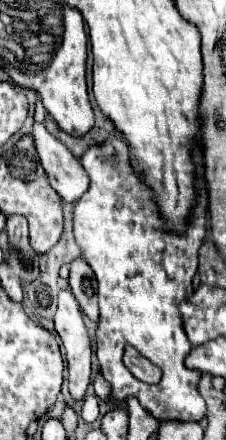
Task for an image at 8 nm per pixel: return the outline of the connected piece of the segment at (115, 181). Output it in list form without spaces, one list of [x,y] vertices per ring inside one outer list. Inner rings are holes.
[[[120,134],[108,138],[102,146],[90,148],[82,156],[82,166],[90,176],[88,192],[74,204],[74,236],[82,248],[84,260],[96,274],[98,280],[98,298],[100,298],[100,324],[96,330],[98,336],[98,362],[104,370],[104,378],[112,384],[112,396],[126,400],[128,396],[136,396],[138,402],[156,418],[156,420],[182,420],[182,422],[200,422],[206,416],[206,402],[198,392],[198,382],[202,372],[190,370],[184,366],[184,356],[190,352],[190,342],[184,334],[178,304],[192,294],[192,276],[198,268],[198,248],[206,236],[206,208],[208,208],[208,192],[202,192],[198,198],[198,208],[194,210],[192,222],[188,224],[184,234],[172,234],[160,230],[164,224],[160,214],[156,212],[156,204],[152,202],[150,188],[134,174],[130,164],[128,144]],[[124,346],[134,346],[142,356],[162,368],[162,380],[156,386],[144,384],[136,380],[128,368],[122,364]]]

